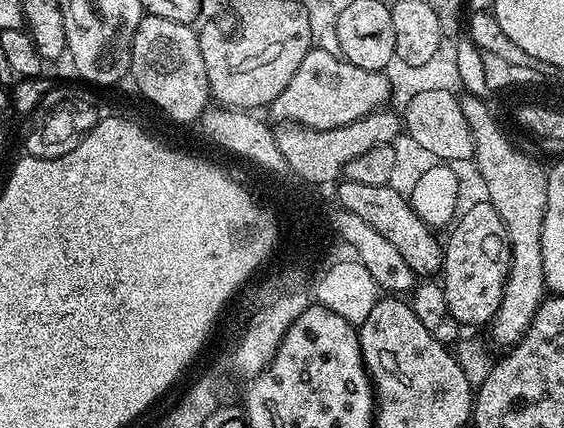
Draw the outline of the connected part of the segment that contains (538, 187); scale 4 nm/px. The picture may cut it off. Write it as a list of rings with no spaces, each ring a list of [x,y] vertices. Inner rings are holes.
[[[459,95],[461,113],[465,113],[465,121],[471,127],[475,146],[473,161],[479,165],[479,173],[487,186],[486,202],[497,209],[511,246],[511,268],[505,281],[501,305],[489,324],[492,341],[502,349],[510,349],[529,329],[547,291],[541,261],[541,225],[545,221],[547,204],[547,171],[533,156],[526,155],[521,148],[511,144],[510,137],[495,124],[494,113],[483,102],[477,95]]]

